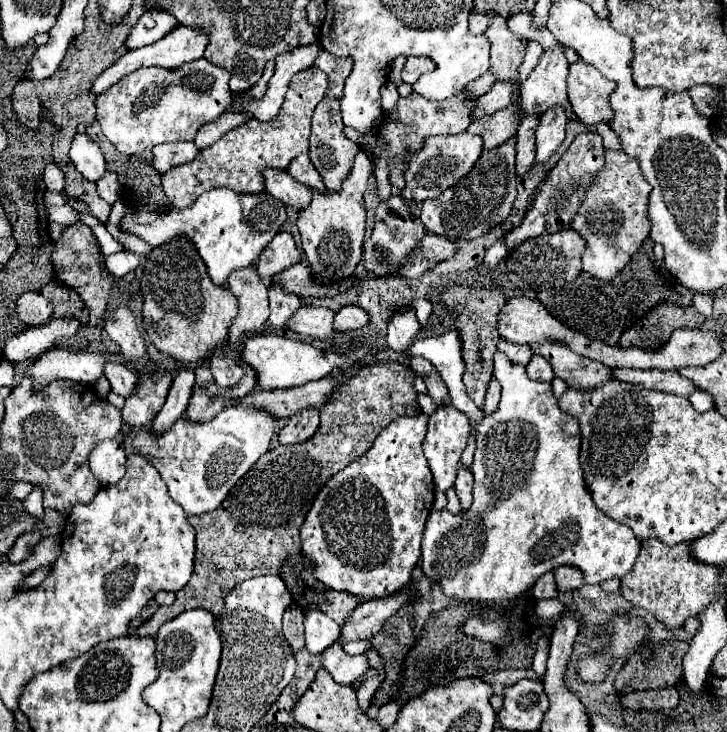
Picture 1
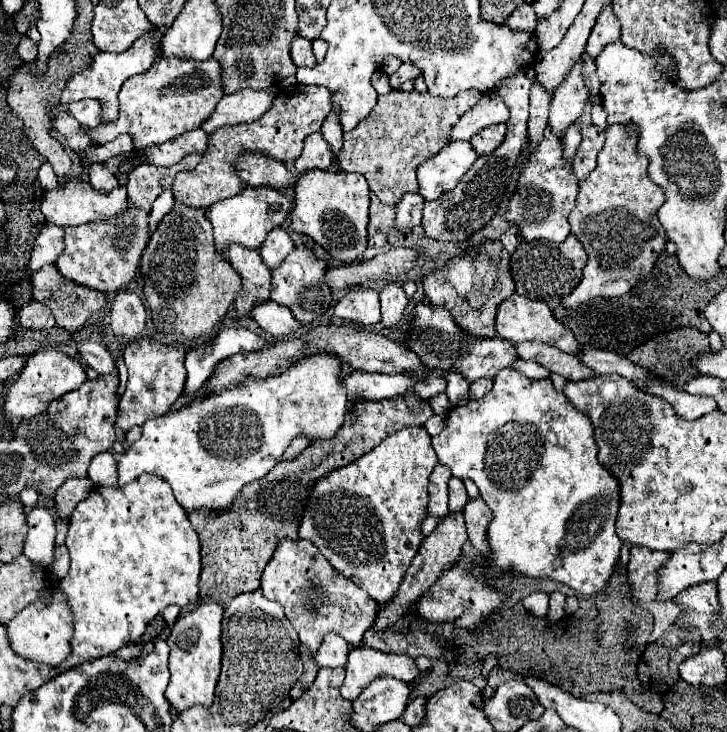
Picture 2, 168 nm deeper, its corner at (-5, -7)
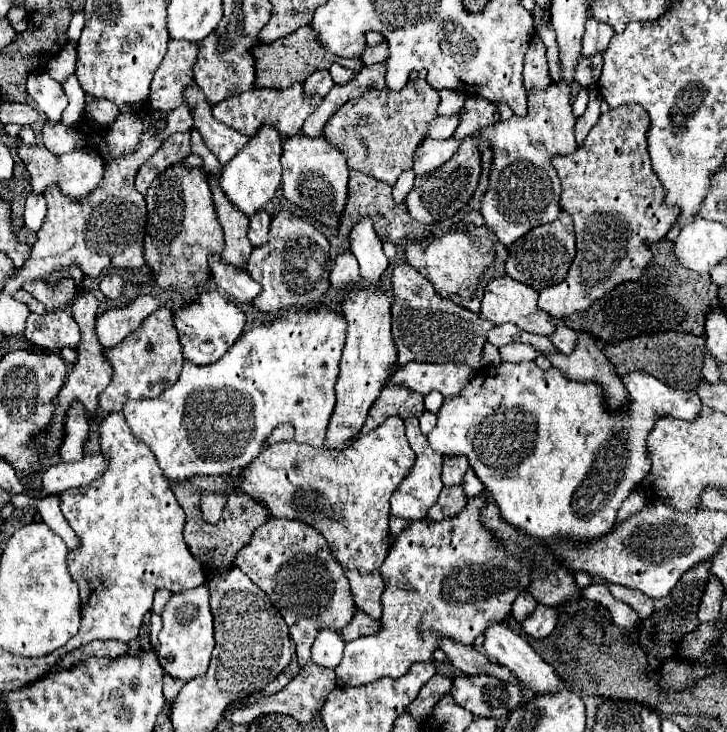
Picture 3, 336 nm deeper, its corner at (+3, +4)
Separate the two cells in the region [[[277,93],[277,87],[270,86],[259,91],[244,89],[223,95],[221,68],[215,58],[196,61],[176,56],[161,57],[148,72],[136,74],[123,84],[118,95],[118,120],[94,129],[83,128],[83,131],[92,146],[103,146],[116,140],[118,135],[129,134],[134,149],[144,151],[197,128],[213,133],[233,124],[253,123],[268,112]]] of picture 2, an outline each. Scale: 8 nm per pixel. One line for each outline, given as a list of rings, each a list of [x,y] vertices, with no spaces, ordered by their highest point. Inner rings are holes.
[[[176,56],[161,57],[154,61],[148,72],[128,78],[119,92],[118,120],[100,124],[97,128],[83,128],[92,146],[103,146],[121,134],[133,138],[134,149],[163,144],[200,128],[209,119],[219,100],[223,98],[221,88],[221,68],[215,58],[196,61]]]
[[[270,86],[264,90],[237,90],[224,94],[215,107],[215,111],[201,123],[205,133],[213,133],[233,124],[253,123],[268,112],[278,93],[277,87]]]

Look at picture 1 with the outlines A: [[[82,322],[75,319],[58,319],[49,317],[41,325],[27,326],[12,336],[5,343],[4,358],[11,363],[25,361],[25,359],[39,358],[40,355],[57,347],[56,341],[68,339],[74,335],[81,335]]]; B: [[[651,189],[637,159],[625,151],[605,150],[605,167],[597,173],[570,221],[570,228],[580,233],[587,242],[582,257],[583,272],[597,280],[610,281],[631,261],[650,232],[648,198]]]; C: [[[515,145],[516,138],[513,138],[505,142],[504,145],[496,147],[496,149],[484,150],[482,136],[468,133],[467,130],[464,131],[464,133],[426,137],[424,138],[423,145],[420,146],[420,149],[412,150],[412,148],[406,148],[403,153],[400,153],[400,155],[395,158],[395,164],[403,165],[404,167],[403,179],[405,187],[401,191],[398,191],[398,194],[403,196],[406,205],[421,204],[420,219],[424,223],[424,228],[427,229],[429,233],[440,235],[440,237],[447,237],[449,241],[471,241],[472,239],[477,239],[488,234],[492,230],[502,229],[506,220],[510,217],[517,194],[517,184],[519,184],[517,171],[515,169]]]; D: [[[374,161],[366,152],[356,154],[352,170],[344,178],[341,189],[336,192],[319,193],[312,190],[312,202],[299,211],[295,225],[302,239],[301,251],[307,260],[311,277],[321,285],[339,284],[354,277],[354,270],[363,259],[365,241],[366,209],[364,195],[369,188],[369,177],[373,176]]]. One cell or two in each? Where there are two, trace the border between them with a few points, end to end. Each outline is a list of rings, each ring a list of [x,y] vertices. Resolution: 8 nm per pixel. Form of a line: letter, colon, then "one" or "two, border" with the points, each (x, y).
A: one
B: one
C: two, border (483, 149), (478, 160), (461, 179), (436, 198), (426, 199), (421, 204)
D: one

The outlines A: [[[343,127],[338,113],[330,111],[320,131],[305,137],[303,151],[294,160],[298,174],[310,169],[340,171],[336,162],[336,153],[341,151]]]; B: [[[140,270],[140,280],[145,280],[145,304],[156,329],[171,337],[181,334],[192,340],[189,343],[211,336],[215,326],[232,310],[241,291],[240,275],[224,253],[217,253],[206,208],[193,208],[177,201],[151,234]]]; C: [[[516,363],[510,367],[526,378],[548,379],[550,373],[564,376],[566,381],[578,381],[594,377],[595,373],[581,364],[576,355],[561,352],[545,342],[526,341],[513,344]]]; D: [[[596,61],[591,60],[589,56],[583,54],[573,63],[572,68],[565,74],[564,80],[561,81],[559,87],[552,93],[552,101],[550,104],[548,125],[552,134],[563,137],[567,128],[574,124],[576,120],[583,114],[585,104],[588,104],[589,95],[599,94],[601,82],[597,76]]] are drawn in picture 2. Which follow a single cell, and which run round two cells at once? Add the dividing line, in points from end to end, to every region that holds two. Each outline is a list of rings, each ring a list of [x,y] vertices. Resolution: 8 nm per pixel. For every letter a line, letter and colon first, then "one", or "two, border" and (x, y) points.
A: two, border (320, 131), (320, 134), (329, 145), (331, 169)
B: one
C: two, border (517, 359), (534, 361), (550, 372)
D: two, border (583, 56), (582, 78), (584, 85), (591, 93)

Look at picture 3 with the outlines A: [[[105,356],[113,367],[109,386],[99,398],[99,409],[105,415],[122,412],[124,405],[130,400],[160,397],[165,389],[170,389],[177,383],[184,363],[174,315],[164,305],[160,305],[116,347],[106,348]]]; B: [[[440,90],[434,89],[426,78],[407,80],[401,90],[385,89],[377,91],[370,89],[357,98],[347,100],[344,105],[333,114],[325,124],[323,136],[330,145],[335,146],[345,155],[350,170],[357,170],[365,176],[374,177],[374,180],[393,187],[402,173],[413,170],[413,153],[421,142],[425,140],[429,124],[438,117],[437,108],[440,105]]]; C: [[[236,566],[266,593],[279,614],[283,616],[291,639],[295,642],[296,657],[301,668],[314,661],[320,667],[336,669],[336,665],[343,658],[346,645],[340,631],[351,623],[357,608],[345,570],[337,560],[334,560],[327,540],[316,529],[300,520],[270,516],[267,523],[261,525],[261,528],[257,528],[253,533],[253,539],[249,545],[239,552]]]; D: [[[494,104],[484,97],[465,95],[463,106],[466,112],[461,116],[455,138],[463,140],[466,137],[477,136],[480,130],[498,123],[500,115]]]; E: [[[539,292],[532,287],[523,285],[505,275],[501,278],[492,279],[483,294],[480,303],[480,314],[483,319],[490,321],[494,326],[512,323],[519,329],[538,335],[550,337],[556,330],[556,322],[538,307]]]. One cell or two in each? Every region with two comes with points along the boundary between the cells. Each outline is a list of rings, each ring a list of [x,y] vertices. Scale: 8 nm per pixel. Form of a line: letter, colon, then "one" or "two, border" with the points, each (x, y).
A: one
B: one
C: two, border (339, 632), (329, 627), (323, 628), (315, 636), (310, 646), (311, 660)
D: one
E: one

